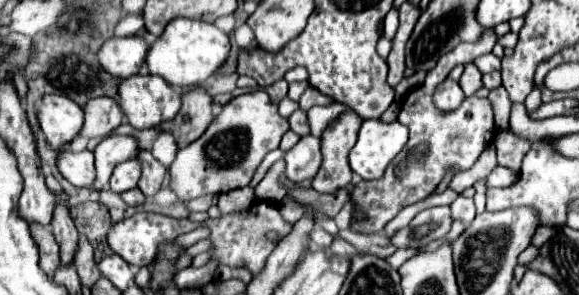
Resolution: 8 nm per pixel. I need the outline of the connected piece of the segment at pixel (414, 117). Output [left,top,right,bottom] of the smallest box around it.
[352,31,496,233]

